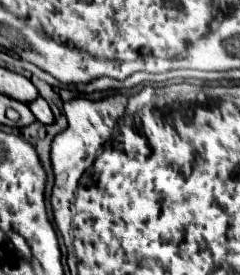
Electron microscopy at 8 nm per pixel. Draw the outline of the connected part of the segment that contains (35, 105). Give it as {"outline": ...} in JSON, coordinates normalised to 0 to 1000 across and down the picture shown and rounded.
{"outline":[[[175,353],[142,360],[133,375],[117,375],[117,389],[125,389],[125,404],[142,411],[142,425],[150,425],[167,447],[183,447],[183,455],[225,447],[225,418],[217,418],[217,404],[208,404],[200,375],[192,375]]]}

